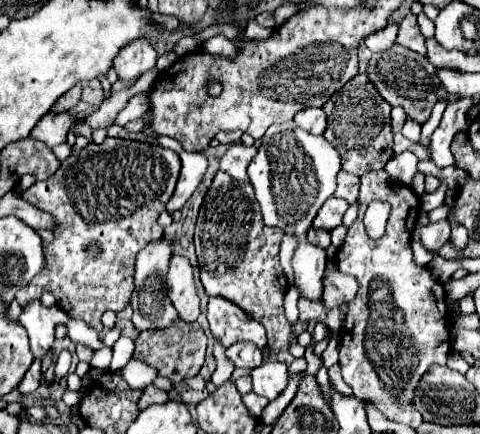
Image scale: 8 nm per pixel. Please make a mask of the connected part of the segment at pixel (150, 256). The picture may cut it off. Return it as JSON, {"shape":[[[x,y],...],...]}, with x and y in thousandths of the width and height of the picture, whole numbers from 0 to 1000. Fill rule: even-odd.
{"shape":[[[346,544],[317,553],[292,585],[283,590],[283,613],[279,613],[279,673],[275,673],[275,747],[288,765],[296,760],[317,760],[333,751],[350,751],[350,742],[363,742],[371,733],[367,710],[350,691],[350,668],[346,668],[346,627],[358,599],[358,576],[363,558]]]}

